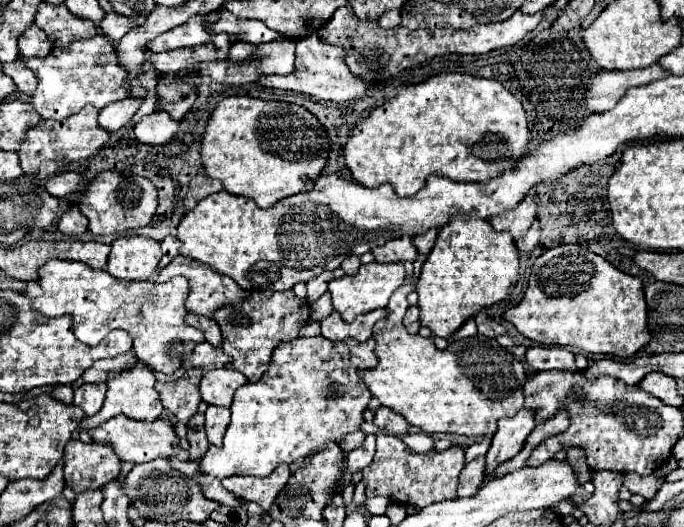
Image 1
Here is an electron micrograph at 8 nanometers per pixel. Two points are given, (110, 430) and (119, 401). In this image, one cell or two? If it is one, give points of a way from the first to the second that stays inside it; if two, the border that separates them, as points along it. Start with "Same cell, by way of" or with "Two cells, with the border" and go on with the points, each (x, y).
Two cells, with the border (88, 431), (120, 415), (150, 422), (161, 418)

